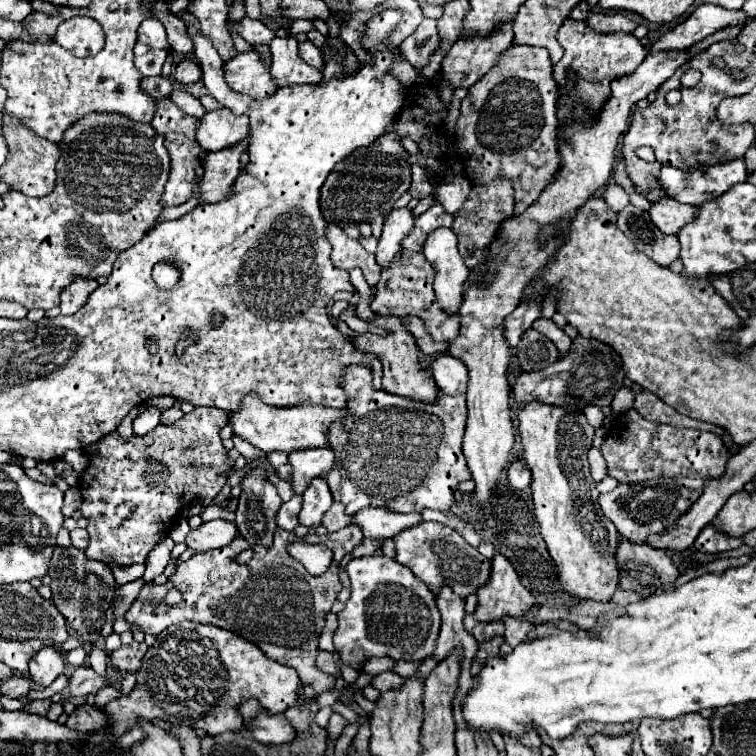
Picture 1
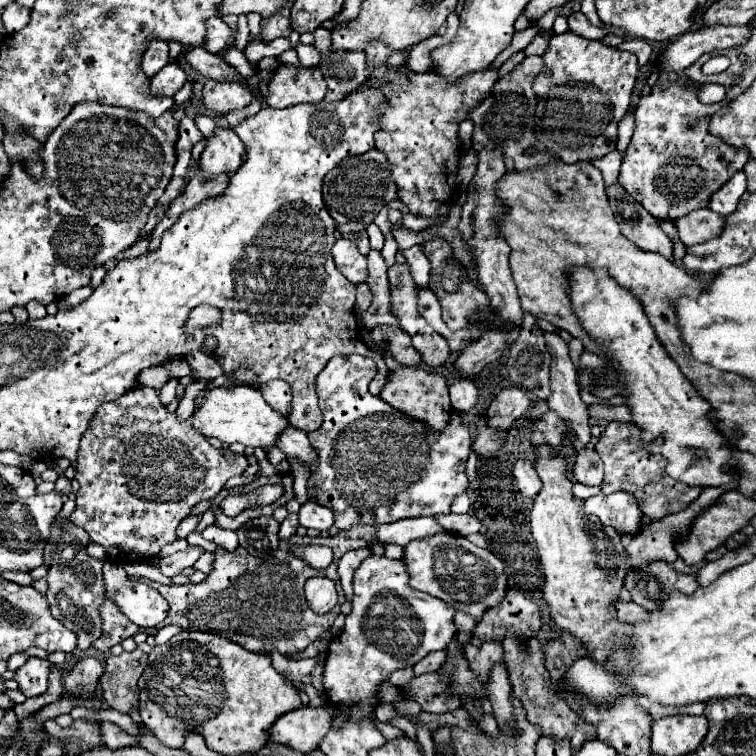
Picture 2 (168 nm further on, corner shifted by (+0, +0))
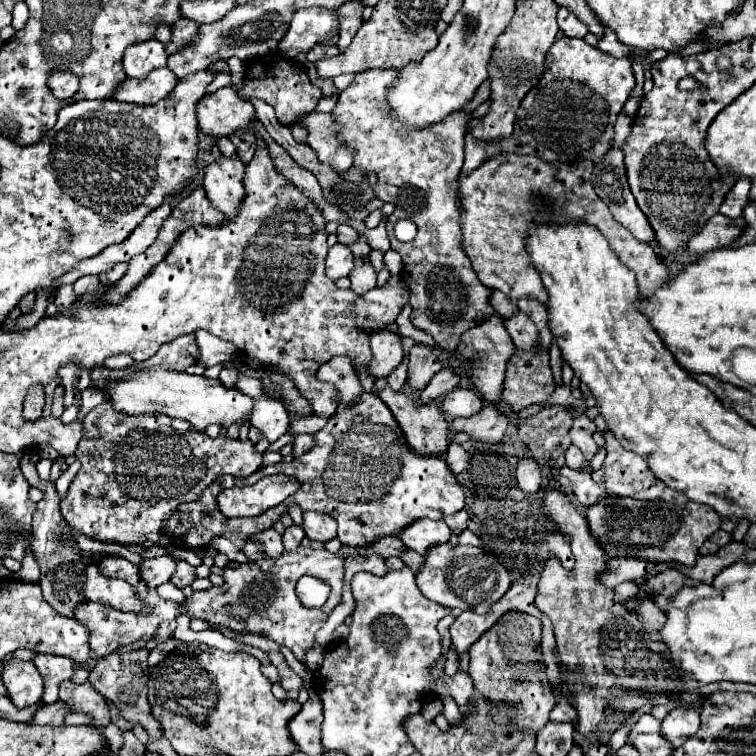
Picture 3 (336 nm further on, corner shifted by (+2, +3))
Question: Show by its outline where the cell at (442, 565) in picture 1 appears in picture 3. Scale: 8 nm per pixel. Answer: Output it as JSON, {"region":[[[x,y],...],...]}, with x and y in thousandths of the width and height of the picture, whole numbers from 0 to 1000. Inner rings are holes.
{"region":[[[591,718],[570,724],[562,734],[562,747],[552,758],[552,776],[557,784],[586,803],[626,808],[631,813],[642,813],[655,795],[660,795],[673,779],[676,766],[671,753],[644,729],[634,724],[594,724]]]}

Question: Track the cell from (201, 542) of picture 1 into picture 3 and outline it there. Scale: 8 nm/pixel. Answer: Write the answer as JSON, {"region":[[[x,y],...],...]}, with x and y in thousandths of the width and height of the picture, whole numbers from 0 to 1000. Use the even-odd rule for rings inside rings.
{"region":[[[216,734],[216,737],[208,737],[208,739],[189,742],[184,747],[184,758],[187,758],[187,766],[192,769],[194,779],[205,779],[213,771],[221,771],[226,766],[226,761],[231,758],[231,747],[234,747],[231,739]]]}

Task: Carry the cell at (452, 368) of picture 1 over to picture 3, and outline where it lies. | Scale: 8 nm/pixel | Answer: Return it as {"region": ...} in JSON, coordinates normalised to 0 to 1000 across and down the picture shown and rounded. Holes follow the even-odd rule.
{"region":[[[599,515],[589,522],[586,533],[583,533],[583,544],[594,552],[594,554],[604,554],[604,552],[623,552],[628,546],[634,546],[639,538],[636,522],[626,515]]]}

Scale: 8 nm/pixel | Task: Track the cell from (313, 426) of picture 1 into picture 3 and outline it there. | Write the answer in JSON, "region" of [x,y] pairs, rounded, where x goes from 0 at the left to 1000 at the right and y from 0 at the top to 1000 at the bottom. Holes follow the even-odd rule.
{"region":[[[194,485],[176,496],[168,496],[165,501],[157,501],[152,507],[144,507],[134,512],[144,522],[144,533],[165,549],[192,549],[192,546],[218,546],[226,554],[245,554],[250,557],[261,570],[271,570],[274,562],[298,562],[306,565],[308,560],[319,565],[321,549],[335,544],[335,528],[313,515],[298,515],[292,504],[263,499],[263,496],[247,496],[231,488],[218,485]]]}

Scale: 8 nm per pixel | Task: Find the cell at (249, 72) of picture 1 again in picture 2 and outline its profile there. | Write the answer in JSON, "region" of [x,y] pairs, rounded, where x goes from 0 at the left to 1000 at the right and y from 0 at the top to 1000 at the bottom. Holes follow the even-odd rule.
{"region":[[[274,106],[269,114],[269,135],[276,146],[298,151],[311,143],[324,143],[332,135],[332,122],[321,114],[316,106],[295,106],[295,108],[282,108]]]}

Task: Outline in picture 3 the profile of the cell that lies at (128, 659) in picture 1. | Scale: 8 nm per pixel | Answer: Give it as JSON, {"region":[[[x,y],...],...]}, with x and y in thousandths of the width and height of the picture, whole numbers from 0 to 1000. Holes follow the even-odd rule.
{"region":[[[181,858],[181,861],[171,861],[171,864],[147,864],[136,872],[128,874],[126,885],[118,893],[118,903],[123,906],[123,911],[128,911],[142,927],[152,930],[160,940],[160,946],[173,954],[173,956],[184,956],[202,980],[216,975],[216,962],[208,951],[202,951],[200,946],[200,933],[194,927],[194,898],[197,898],[197,882],[194,882],[194,858]]]}

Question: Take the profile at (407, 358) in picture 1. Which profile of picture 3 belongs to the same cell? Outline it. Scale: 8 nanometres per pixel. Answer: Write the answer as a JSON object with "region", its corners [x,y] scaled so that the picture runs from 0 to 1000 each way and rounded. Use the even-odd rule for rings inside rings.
{"region":[[[507,515],[501,520],[501,525],[517,541],[520,552],[530,562],[530,570],[536,575],[538,589],[552,602],[589,602],[591,599],[591,591],[594,591],[594,581],[591,581],[594,562],[591,562],[583,541],[578,536],[554,536],[554,533],[549,533],[549,528],[544,522],[536,522],[536,520],[528,520],[528,517],[520,517],[520,515]]]}

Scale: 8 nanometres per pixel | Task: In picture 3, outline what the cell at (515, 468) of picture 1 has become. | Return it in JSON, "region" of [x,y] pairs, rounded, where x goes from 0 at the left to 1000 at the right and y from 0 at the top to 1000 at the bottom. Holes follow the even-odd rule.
{"region":[[[692,607],[684,618],[684,639],[687,647],[694,652],[710,652],[716,647],[716,636],[718,636],[718,623],[710,615],[710,610],[705,607]]]}

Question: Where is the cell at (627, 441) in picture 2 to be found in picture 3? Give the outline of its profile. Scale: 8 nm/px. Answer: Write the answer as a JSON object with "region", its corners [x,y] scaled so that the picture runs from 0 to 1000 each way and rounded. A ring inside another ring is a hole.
{"region":[[[808,570],[800,573],[800,594],[803,594],[803,607],[798,612],[798,618],[792,623],[784,626],[787,639],[792,639],[795,644],[800,644],[803,649],[808,649],[811,655],[821,655],[821,657],[837,657],[837,660],[853,660],[853,663],[866,663],[866,660],[877,660],[882,665],[893,665],[898,671],[909,668],[909,657],[903,652],[896,652],[890,647],[885,647],[877,636],[872,636],[858,620],[856,620],[856,607],[829,597],[819,589],[819,583],[811,578]]]}

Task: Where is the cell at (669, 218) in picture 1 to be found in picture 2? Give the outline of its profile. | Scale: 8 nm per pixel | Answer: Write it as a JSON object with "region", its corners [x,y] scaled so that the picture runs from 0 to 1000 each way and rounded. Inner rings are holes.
{"region":[[[925,275],[925,280],[914,280],[909,286],[901,286],[890,294],[896,302],[896,310],[906,325],[925,323],[930,317],[940,317],[954,310],[954,302],[959,299],[956,286],[940,280],[938,275]]]}

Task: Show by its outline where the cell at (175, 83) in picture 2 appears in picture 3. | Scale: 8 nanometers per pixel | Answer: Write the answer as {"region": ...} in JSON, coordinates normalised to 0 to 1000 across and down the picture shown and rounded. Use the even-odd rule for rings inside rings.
{"region":[[[213,89],[202,97],[197,97],[197,102],[189,104],[189,107],[165,104],[155,115],[155,123],[149,123],[149,131],[181,136],[181,139],[208,136],[208,134],[218,131],[218,126],[226,123],[231,110],[234,110],[234,102],[229,97],[224,97],[221,89]]]}

